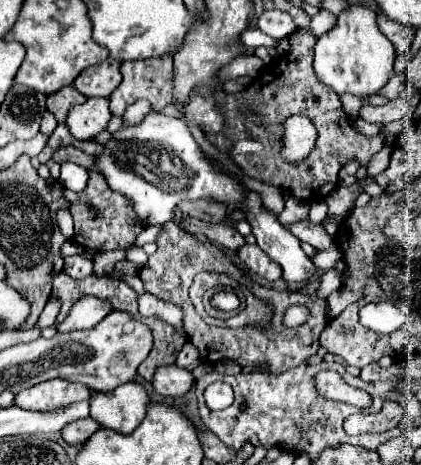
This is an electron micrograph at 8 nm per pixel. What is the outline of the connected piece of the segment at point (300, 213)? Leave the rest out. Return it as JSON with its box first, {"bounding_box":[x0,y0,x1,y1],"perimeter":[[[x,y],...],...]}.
{"bounding_box":[279,196,309,225],"perimeter":[[[289,196],[286,200],[283,211],[279,214],[279,222],[287,225],[290,221],[307,220],[309,204],[296,197]]]}

